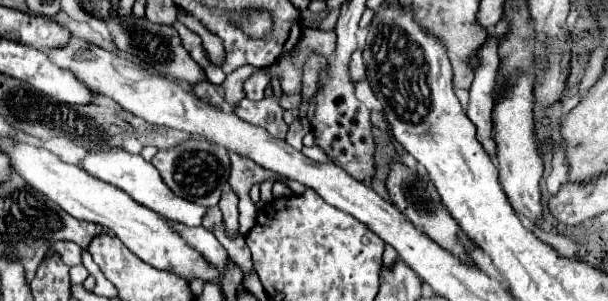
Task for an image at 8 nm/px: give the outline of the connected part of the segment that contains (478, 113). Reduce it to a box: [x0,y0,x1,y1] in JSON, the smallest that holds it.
[467,34,499,162]

